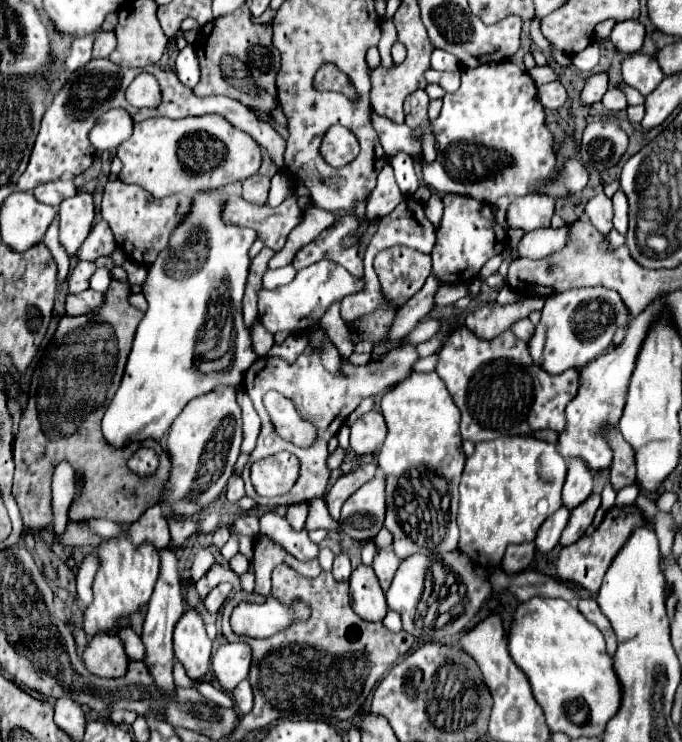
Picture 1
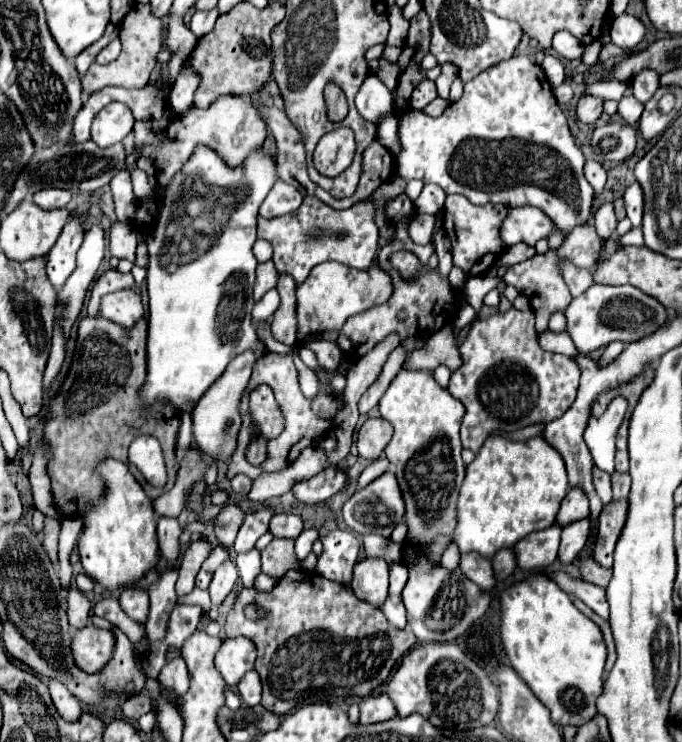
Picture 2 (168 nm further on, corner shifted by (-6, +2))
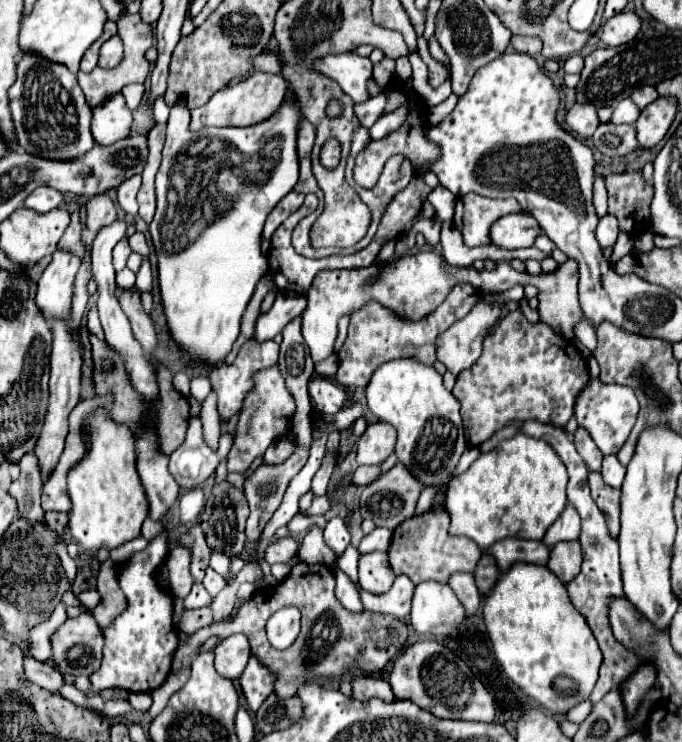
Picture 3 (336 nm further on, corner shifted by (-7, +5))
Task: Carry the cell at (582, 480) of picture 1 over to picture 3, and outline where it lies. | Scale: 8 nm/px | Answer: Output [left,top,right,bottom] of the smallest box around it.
[542,505,580,547]

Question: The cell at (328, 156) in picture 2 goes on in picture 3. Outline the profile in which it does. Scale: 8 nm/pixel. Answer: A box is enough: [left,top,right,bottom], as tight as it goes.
[322,139,340,167]

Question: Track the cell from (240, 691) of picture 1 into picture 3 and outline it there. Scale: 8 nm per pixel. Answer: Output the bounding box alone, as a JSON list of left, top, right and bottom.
[240,655,274,711]

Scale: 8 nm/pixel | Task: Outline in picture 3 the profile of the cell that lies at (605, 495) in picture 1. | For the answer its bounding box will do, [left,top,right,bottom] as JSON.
[574,377,638,455]

